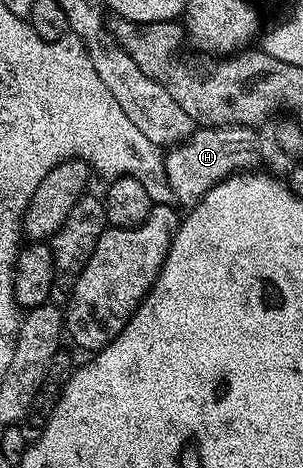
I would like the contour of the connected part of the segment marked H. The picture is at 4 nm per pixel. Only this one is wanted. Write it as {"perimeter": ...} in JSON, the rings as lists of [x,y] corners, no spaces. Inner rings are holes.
{"perimeter":[[[204,127],[193,131],[189,139],[171,148],[164,156],[164,178],[170,185],[175,202],[195,205],[206,192],[214,189],[216,183],[249,170],[256,159],[256,143],[252,140],[252,134],[251,130],[242,127]]]}

